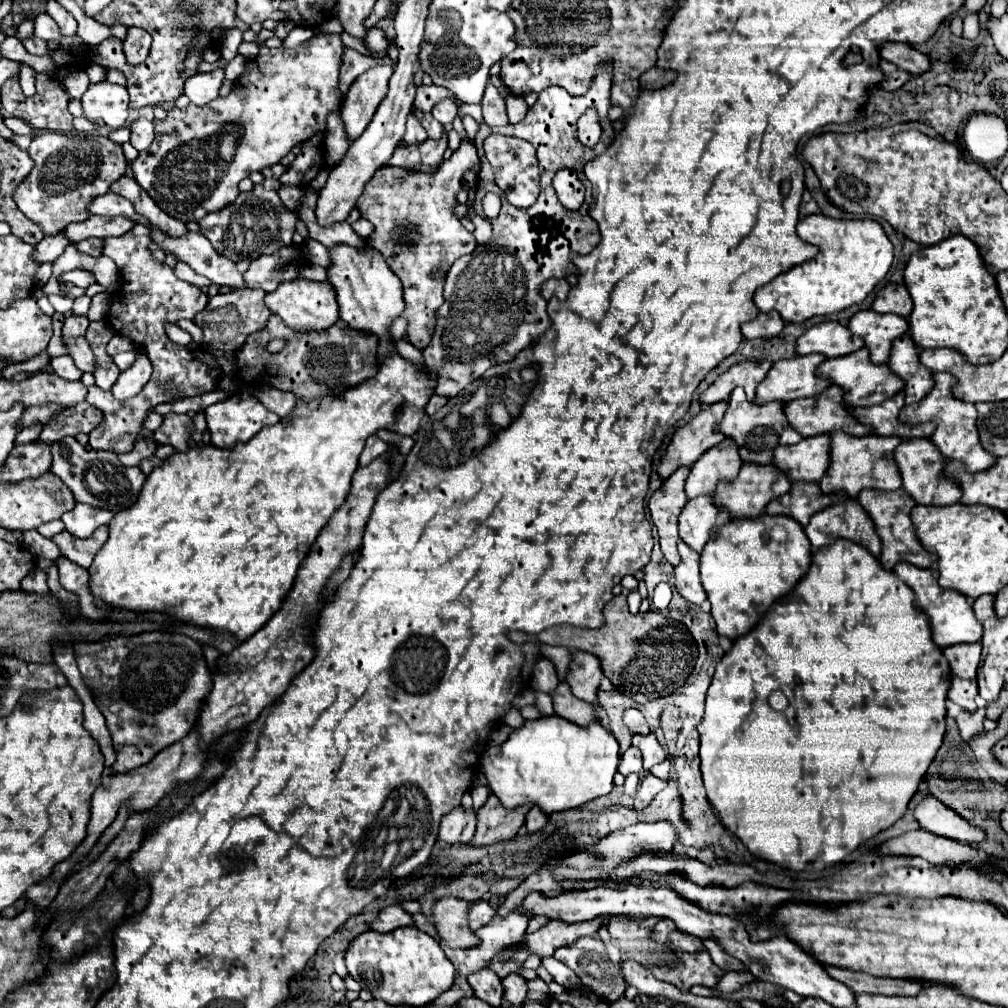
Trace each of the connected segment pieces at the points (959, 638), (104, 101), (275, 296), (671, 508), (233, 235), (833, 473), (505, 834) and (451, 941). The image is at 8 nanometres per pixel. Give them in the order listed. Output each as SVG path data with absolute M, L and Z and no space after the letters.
M899 562L893 570L897 572L897 576L907 586L913 588L921 608L925 610L925 614L931 620L931 628L933 628L935 642L937 642L939 648L947 648L951 644L961 644L961 642L979 642L981 640L983 626L975 618L967 596L959 596L959 592L947 592L947 590L939 588L939 584L937 584L939 572L937 570L933 570L933 568L927 568L927 570L925 568L917 568L917 566L907 564L907 562Z
M111 82L91 84L89 90L83 94L83 110L87 118L103 120L113 130L123 128L127 122L127 108L129 108L129 94L127 88Z
M289 280L287 284L279 284L279 288L265 296L265 304L271 314L283 318L283 322L295 330L327 330L339 320L339 306L335 300L335 288L329 282L313 282L313 280Z
M679 468L675 474L671 474L661 488L655 490L655 494L649 500L649 512L651 520L657 526L659 544L663 550L663 556L677 566L679 564L679 552L677 552L677 518L687 502L685 496L685 480L687 480L689 468Z
M267 178L263 184L257 184L251 192L241 192L235 202L229 204L229 208L211 212L199 220L199 230L207 240L213 244L213 248L227 256L233 262L239 260L257 260L263 254L273 254L281 246L291 246L293 234L295 234L295 222L297 216L287 210L287 206L281 202L277 190L281 182Z
M833 432L831 434L831 466L827 468L825 476L821 478L819 486L821 490L833 492L833 490L845 490L851 498L857 498L861 490L865 488L881 488L881 490L897 490L901 488L901 474L895 464L893 452L899 446L899 436L875 436L867 434L861 438L847 436L845 432Z
M495 794L477 810L477 832L473 836L473 844L495 844L501 840L511 840L517 836L519 828L525 824L525 816L531 806L507 810L499 804Z
M445 896L433 906L433 924L449 948L473 948L479 944L479 938L467 928L467 910L469 902L455 896Z

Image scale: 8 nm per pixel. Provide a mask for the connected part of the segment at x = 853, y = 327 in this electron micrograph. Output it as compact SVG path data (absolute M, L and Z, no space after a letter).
M863 310L851 318L849 330L865 340L865 346L871 352L871 362L885 364L891 354L891 340L897 340L907 332L907 318Z

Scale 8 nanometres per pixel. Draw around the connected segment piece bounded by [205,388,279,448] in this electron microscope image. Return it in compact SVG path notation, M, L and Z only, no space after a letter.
M243 388L237 394L231 394L225 402L213 404L205 408L205 418L207 418L207 426L211 430L211 444L219 446L219 448L227 448L233 446L235 442L243 442L253 438L263 426L271 426L279 422L279 416L275 412L269 412L255 396L251 390Z

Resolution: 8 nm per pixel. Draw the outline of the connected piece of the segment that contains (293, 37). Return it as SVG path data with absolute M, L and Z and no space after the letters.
M303 26L294 27L287 38L283 40L283 46L286 48L296 48L303 44L303 42L307 42L313 35L311 28L303 28Z

